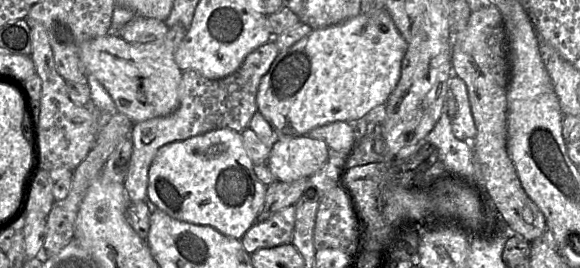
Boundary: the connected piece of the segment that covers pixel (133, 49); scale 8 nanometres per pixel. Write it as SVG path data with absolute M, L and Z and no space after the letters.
M181 25L169 28L163 40L139 44L110 34L83 42L80 60L87 76L93 76L108 92L117 111L134 123L173 113L179 106L179 86L182 71L174 60L177 47L186 36L187 29Z

